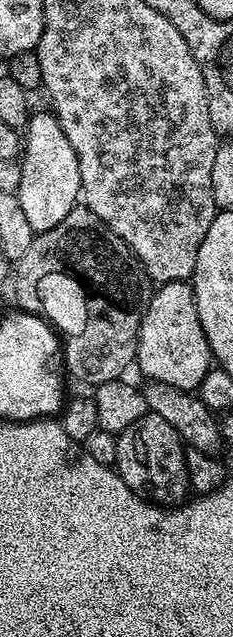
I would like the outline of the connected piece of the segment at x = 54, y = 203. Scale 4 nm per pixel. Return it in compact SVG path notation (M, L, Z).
M46 112L46 114L30 113L29 122L23 131L23 153L19 159L19 165L21 167L21 179L16 195L31 228L34 232L55 228L55 224L59 224L59 220L63 220L63 216L67 216L67 212L71 212L71 208L78 205L81 193L77 153L71 140L67 140L56 114L52 112Z

